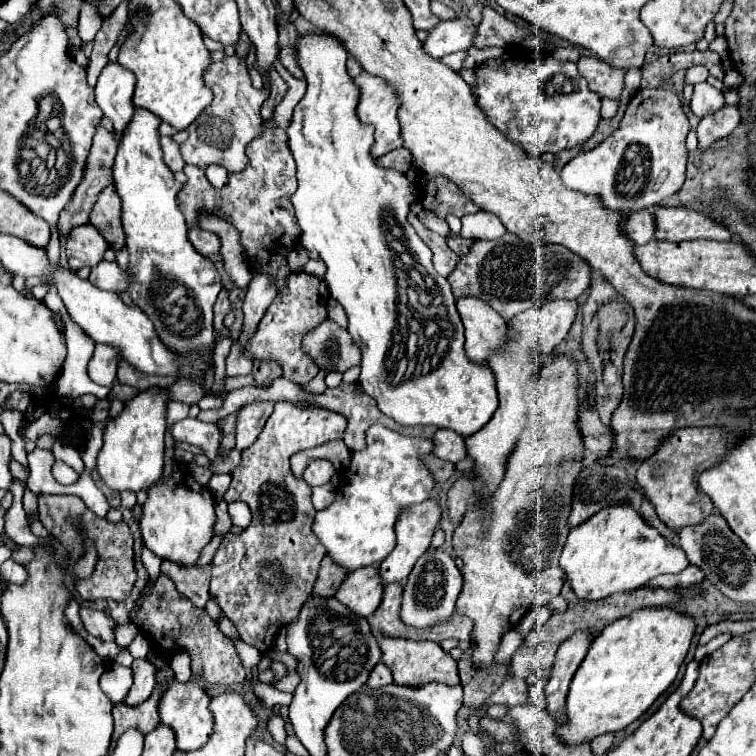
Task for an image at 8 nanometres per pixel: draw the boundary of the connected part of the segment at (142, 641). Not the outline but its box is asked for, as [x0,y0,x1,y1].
[129,631,151,659]

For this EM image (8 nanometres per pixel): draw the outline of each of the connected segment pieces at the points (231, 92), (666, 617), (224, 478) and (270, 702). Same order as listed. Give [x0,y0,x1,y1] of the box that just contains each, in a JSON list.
[[181,55,269,171],[559,607,697,745],[209,474,231,500],[253,681,293,707]]

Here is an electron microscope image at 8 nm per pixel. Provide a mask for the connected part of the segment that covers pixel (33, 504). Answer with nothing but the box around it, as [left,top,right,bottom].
[23,487,37,516]

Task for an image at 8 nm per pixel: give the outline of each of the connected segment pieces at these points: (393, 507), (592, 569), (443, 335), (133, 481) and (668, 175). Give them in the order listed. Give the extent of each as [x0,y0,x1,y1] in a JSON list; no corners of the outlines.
[[313,425,435,571],[559,503,689,601],[287,33,497,437],[95,387,167,491],[561,89,689,213]]

